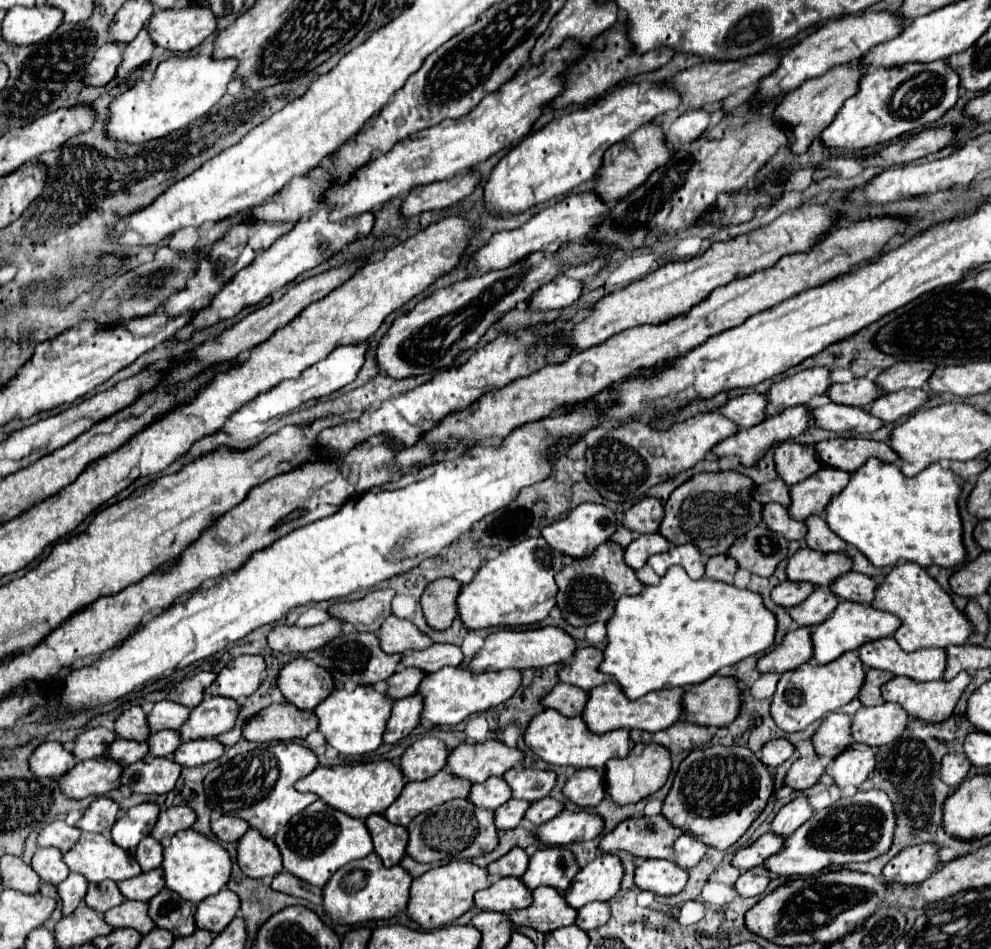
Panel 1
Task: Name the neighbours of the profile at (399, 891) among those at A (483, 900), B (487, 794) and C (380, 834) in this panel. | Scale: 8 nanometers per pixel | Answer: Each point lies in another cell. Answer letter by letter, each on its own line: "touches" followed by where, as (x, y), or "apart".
A: apart
B: apart
C: touches (382, 861)

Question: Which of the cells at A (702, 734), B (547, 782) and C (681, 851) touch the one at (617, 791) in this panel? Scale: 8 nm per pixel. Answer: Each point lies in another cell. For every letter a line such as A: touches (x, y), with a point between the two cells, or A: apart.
A: touches (655, 743)
B: apart
C: apart

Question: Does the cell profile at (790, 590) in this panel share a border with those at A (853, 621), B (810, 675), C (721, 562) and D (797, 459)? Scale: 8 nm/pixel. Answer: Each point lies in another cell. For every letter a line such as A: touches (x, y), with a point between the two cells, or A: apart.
A: apart
B: apart
C: apart
D: apart

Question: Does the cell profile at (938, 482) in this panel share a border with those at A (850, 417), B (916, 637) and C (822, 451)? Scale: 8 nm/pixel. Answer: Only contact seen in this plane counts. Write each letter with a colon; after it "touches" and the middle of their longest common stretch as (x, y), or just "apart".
A: apart
B: touches (910, 561)
C: touches (876, 458)

